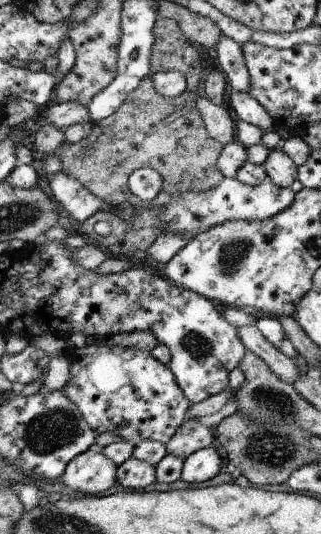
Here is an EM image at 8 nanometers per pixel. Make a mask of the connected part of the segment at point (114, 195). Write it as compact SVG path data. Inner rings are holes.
M157 17L155 25L153 26L153 50L151 50L151 66L149 66L150 75L145 76L141 80L141 86L135 90L137 96L127 98L127 102L121 106L114 114L100 122L92 123L91 133L79 140L77 143L69 143L64 141L62 146L55 148L50 154L59 156L61 160L61 170L73 178L77 178L77 182L81 182L83 188L87 188L91 194L95 194L97 198L105 200L111 206L118 206L121 203L129 202L135 208L135 216L131 220L124 220L117 216L115 210L101 210L95 212L93 216L87 218L79 228L80 234L85 238L87 245L95 245L101 250L109 252L111 258L134 257L136 255L143 255L147 248L157 240L160 236L159 226L159 212L165 210L165 206L173 200L173 195L181 192L207 192L211 188L215 188L224 175L217 167L219 156L223 150L223 145L218 141L212 140L206 132L205 124L197 110L197 94L202 92L202 83L204 81L204 71L200 67L201 52L195 44L189 42L179 24L173 19ZM167 70L175 70L181 72L186 79L186 90L177 98L163 98L155 92L153 88L153 80L151 75L159 72L167 72ZM139 168L151 168L156 170L163 179L162 191L158 197L151 201L143 201L135 194L131 193L128 186L128 178L134 170ZM98 222L108 222L111 225L111 232L107 236L99 236L94 230L95 224Z

